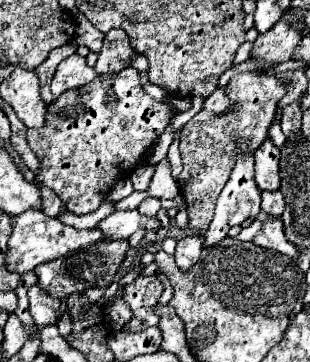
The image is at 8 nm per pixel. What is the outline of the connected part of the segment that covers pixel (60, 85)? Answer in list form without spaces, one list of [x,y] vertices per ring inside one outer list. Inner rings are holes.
[[[72,54],[58,64],[58,70],[52,78],[52,94],[54,94],[54,98],[58,98],[64,90],[84,86],[84,84],[92,82],[94,78],[96,78],[96,72],[92,66],[86,64],[86,58]]]

